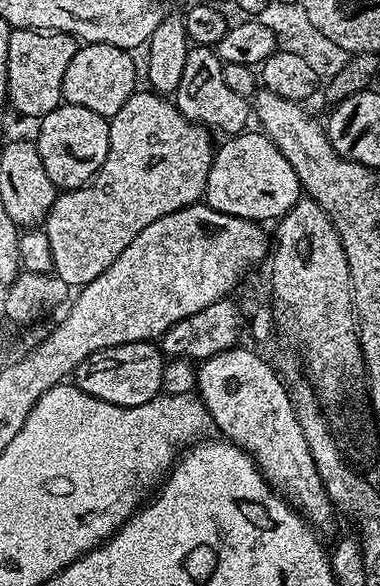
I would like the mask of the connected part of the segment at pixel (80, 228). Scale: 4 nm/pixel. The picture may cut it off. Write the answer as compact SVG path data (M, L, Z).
M136 91L133 96L109 118L109 155L87 184L79 189L60 192L55 198L45 222L53 273L70 287L89 284L101 275L149 227L165 215L187 205L196 204L207 192L209 167L215 158L212 134L203 125L185 119L179 108L166 96L154 91Z

